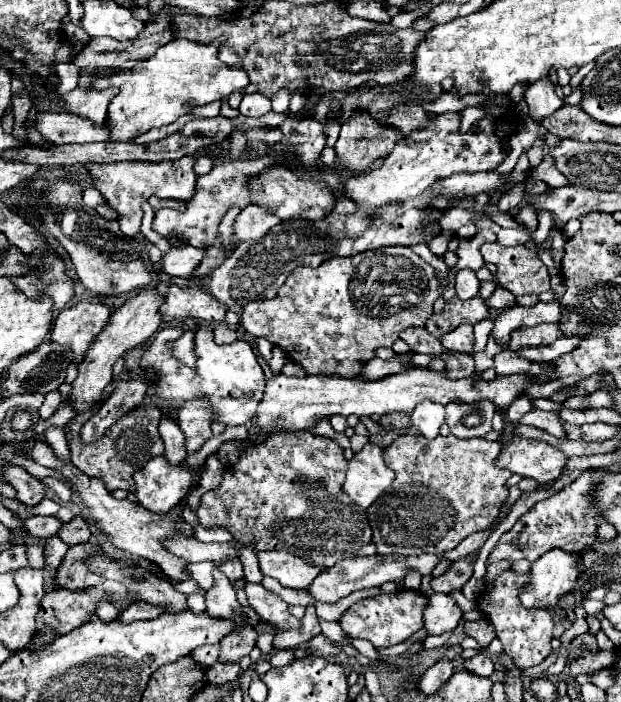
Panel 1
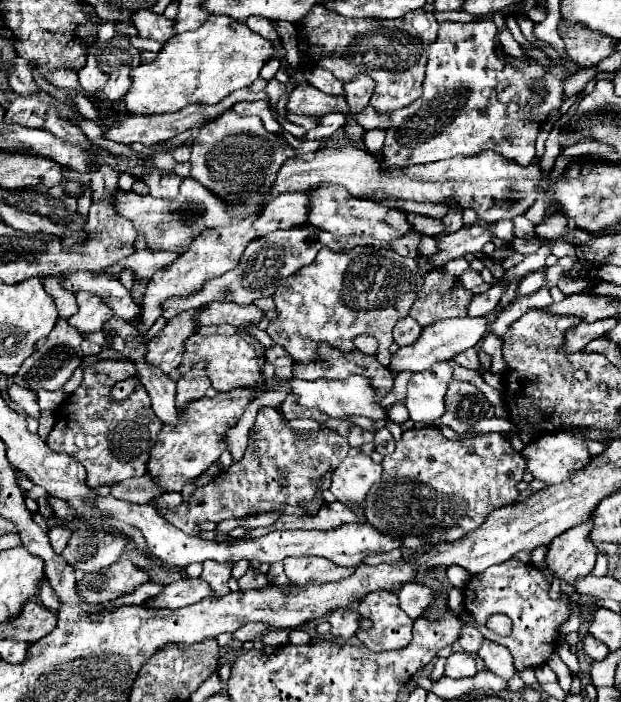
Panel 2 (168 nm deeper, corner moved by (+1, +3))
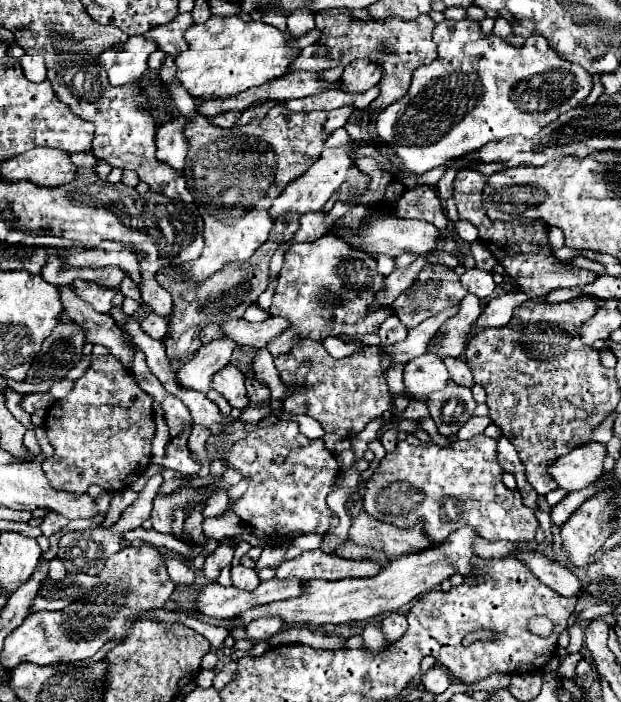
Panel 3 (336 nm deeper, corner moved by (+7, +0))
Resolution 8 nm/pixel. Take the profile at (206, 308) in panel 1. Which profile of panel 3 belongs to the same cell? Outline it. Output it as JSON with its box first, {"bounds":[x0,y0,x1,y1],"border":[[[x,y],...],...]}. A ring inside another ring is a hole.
{"bounds":[220,316,288,350],"border":[[[270,316],[264,322],[246,322],[244,318],[234,318],[228,322],[222,322],[220,326],[240,346],[250,346],[260,350],[260,348],[266,348],[276,336],[280,336],[280,332],[288,328],[288,320],[276,318],[276,316]]]}

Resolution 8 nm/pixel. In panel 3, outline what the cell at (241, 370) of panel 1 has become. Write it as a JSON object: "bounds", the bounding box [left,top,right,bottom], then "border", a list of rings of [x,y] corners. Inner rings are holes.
{"bounds":[214,366,250,408],"border":[[[226,366],[214,376],[214,388],[230,402],[232,408],[246,408],[250,404],[248,392],[244,386],[244,374],[236,366]]]}

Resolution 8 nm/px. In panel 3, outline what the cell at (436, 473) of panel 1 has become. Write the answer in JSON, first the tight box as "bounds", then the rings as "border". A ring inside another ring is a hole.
{"bounds":[364,434,538,542],"border":[[[484,434],[458,440],[450,446],[420,442],[416,436],[408,436],[398,442],[392,454],[384,456],[366,482],[364,512],[380,522],[396,524],[398,528],[410,528],[422,522],[424,530],[434,540],[446,540],[448,534],[466,524],[490,542],[534,540],[538,528],[534,510],[522,504],[518,492],[502,484],[502,472],[496,458],[496,440]]]}

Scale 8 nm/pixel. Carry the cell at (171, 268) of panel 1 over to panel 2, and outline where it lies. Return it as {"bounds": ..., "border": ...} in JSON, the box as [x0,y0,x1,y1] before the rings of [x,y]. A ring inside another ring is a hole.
{"bounds":[104,251,180,279],"border":[[[136,251],[130,257],[126,257],[124,261],[120,261],[118,265],[112,265],[110,269],[104,269],[104,273],[118,277],[122,267],[130,267],[132,273],[140,279],[150,279],[158,269],[162,269],[164,265],[174,263],[180,257],[180,253],[170,253],[170,251],[158,251],[158,253],[150,253],[150,251]]]}

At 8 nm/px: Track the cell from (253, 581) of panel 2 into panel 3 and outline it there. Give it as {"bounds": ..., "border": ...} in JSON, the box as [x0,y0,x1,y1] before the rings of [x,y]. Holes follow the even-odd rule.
{"bounds":[232,566,260,590],"border":[[[232,566],[232,584],[242,590],[252,590],[260,584],[258,574],[246,566]]]}

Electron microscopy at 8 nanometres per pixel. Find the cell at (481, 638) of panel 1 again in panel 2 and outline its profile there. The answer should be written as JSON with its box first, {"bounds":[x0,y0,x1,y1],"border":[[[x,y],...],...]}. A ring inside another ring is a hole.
{"bounds":[478,639,516,681],"border":[[[484,639],[482,647],[478,651],[478,657],[486,663],[486,667],[492,673],[500,675],[506,681],[510,681],[514,677],[514,673],[516,673],[514,659],[512,659],[512,655],[508,653],[508,649],[504,645],[498,645],[498,643],[492,643],[492,641]]]}

